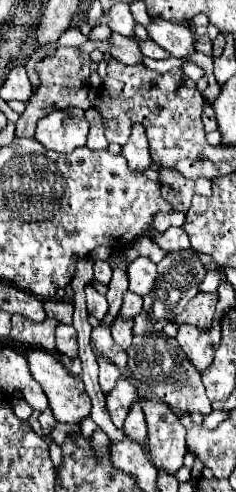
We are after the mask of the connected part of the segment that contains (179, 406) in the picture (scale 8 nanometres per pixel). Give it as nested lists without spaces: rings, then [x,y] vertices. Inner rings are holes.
[[[163,332],[147,334],[147,336],[137,334],[133,338],[133,346],[127,348],[127,354],[129,354],[129,368],[133,370],[135,380],[141,386],[147,386],[147,390],[151,390],[151,394],[155,394],[155,398],[169,404],[175,412],[209,414],[213,410],[211,400],[205,394],[201,374],[189,364],[189,360],[185,358],[185,354],[175,338],[169,338]]]

